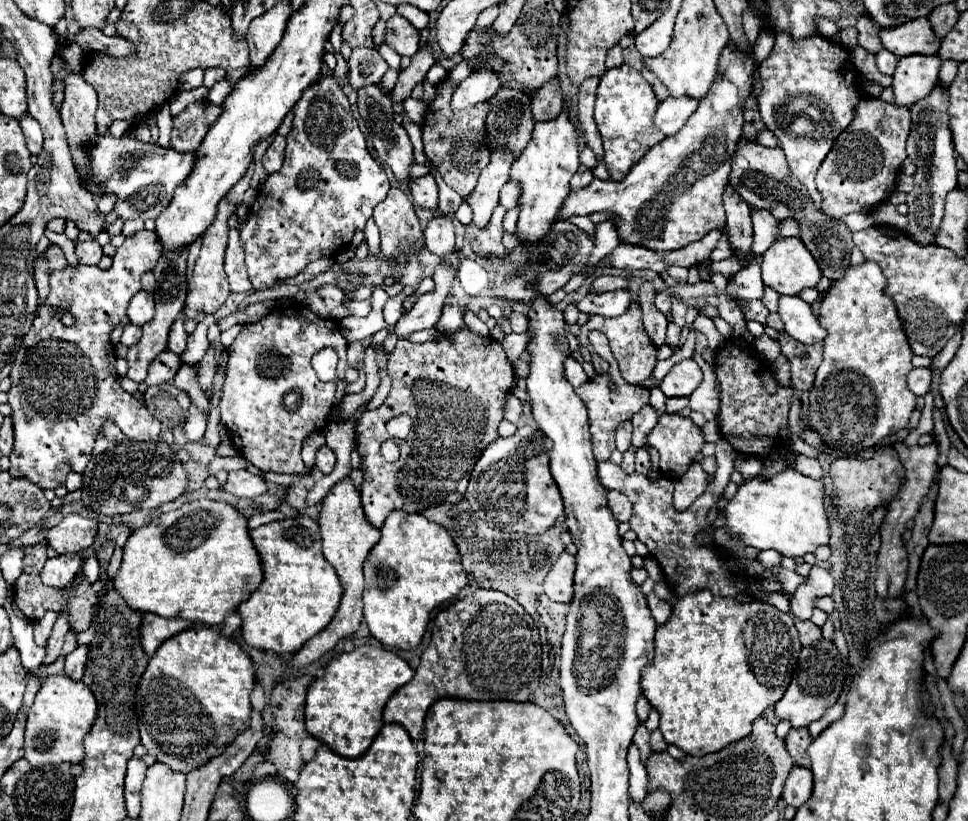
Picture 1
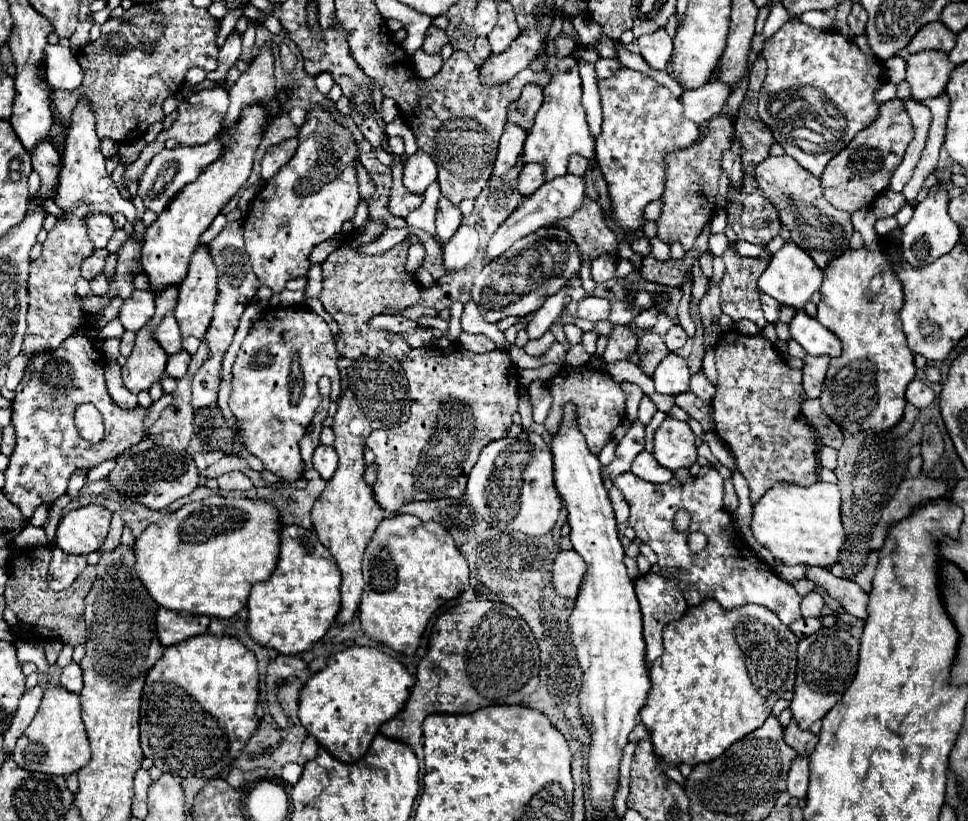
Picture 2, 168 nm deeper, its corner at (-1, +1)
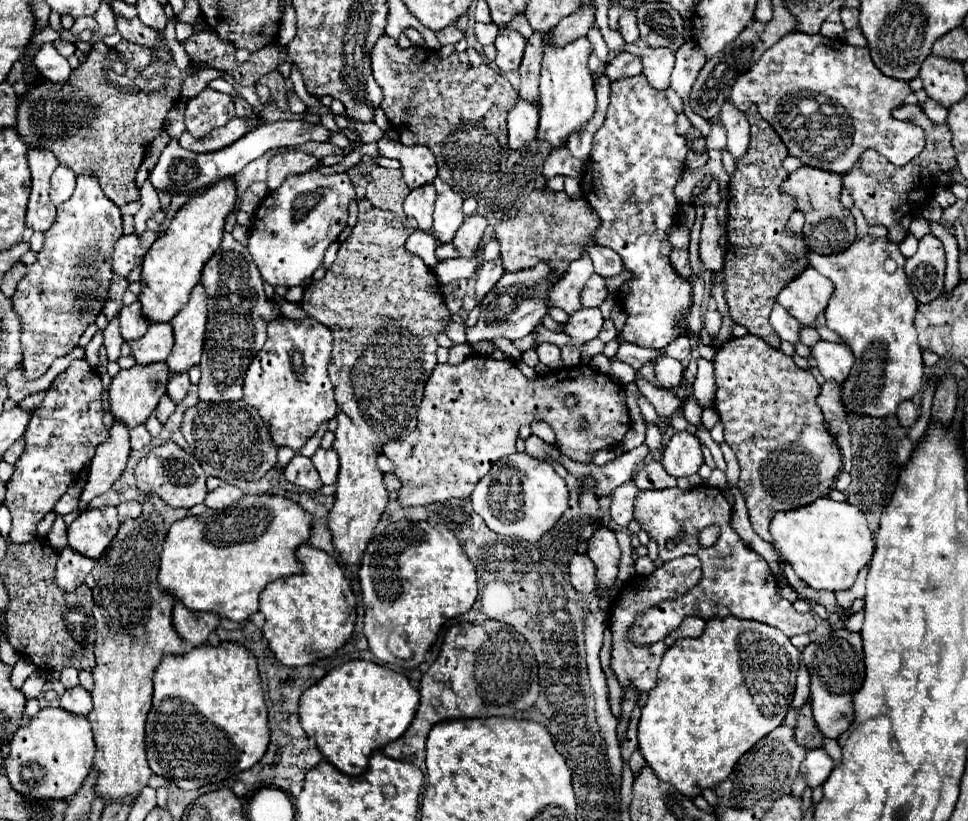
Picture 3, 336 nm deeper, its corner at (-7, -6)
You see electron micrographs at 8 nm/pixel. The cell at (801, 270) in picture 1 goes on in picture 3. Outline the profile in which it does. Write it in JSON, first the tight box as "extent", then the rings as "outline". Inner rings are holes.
{"extent":[777,266,833,326],"outline":[[[809,266],[801,276],[797,276],[781,290],[777,302],[801,326],[813,326],[817,316],[827,308],[833,290],[833,282]]]}

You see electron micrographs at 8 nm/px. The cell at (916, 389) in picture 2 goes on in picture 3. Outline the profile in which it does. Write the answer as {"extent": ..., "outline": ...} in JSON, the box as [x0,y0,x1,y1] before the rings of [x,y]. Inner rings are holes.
{"extent":[897,400,919,428],"outline":[[[905,400],[905,402],[899,404],[899,408],[897,408],[897,418],[899,418],[899,424],[901,424],[903,428],[913,426],[913,424],[917,422],[917,416],[919,416],[917,406],[915,406],[911,400]]]}

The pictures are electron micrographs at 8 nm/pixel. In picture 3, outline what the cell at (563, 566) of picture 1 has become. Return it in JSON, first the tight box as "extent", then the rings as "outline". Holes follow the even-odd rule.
{"extent":[569,554,595,592],"outline":[[[575,554],[569,564],[569,578],[577,592],[593,592],[595,590],[595,564],[585,554]]]}

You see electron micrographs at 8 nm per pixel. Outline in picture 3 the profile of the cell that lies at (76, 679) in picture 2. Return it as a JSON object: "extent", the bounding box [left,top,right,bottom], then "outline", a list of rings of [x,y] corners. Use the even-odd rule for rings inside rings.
{"extent":[59,686,91,716],"outline":[[[81,686],[65,690],[65,694],[59,700],[59,706],[65,712],[71,712],[77,716],[87,716],[91,712],[91,694],[85,692]]]}

